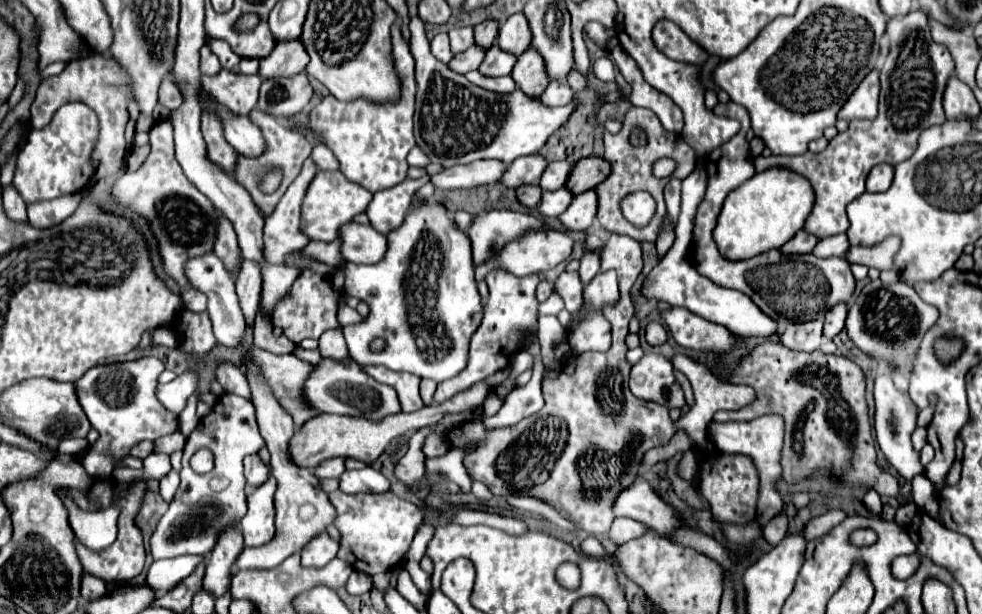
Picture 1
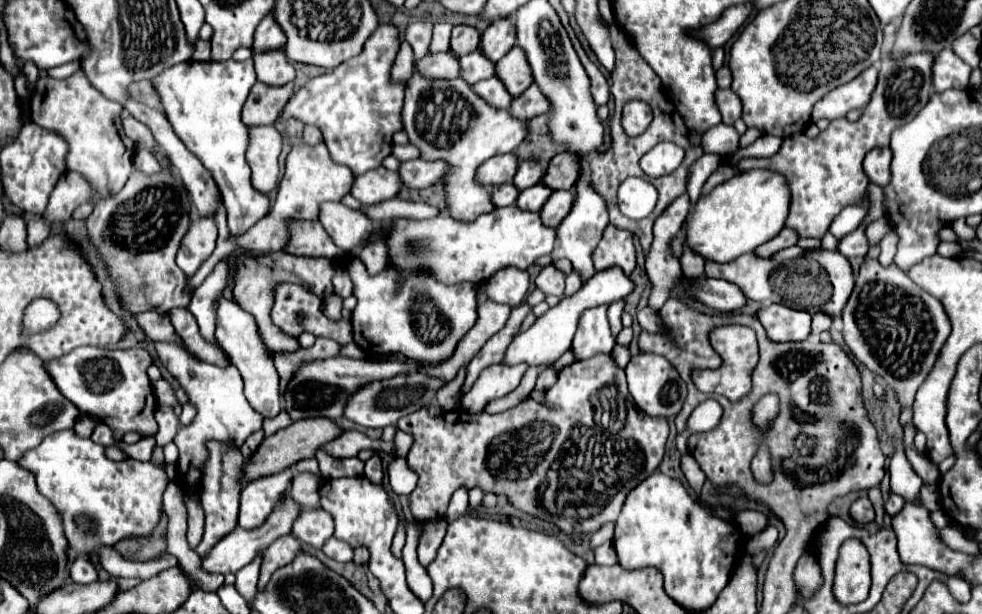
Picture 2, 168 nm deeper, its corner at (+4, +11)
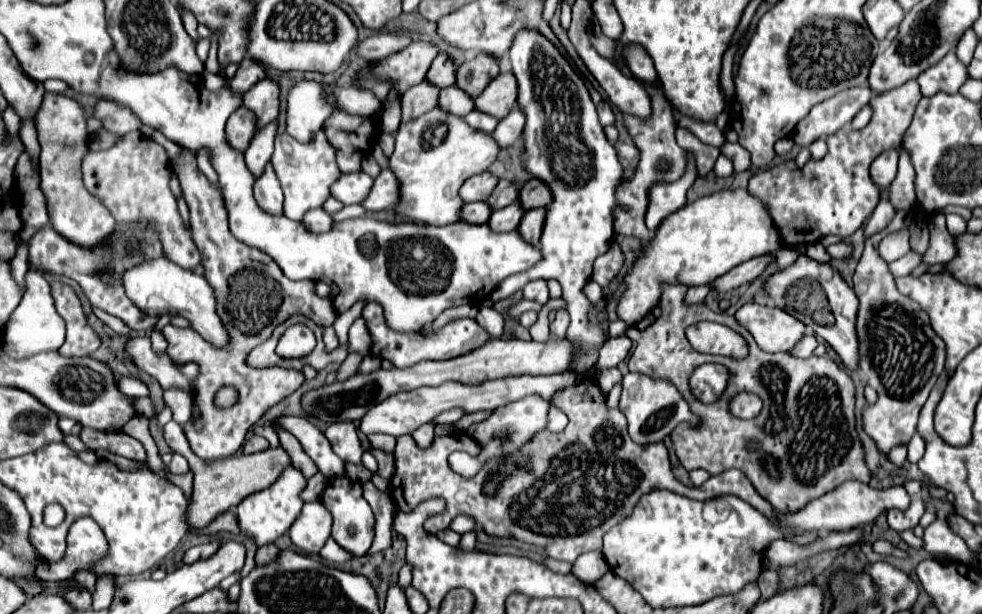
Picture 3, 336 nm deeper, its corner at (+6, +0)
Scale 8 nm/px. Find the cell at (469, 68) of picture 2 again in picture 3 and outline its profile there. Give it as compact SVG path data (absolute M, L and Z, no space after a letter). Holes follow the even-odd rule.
M451 85L447 89L441 89L439 107L447 109L447 113L455 113L459 117L465 117L471 109L475 109L475 101L467 91L463 91L457 85Z

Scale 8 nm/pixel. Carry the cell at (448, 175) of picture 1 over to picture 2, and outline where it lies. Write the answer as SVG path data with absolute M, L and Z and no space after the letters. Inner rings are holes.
M407 160L399 166L399 178L403 188L427 188L435 184L443 174L447 166L445 162L427 162L427 160Z

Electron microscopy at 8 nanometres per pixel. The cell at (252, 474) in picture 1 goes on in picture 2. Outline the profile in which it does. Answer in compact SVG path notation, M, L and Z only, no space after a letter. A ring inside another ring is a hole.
M257 430L257 432L253 432L247 440L245 440L245 444L241 446L241 452L243 452L243 456L245 458L249 458L255 450L257 450L257 446L261 444L261 440L263 440L263 430Z

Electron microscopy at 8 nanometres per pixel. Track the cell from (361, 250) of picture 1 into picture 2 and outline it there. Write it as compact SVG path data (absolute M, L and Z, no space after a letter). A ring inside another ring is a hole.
M323 202L319 210L319 222L325 232L343 250L361 246L373 230L373 222L359 210L351 210L341 202Z

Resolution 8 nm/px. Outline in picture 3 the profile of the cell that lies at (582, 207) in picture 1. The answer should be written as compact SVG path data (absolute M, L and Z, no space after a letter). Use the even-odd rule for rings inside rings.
M531 209L523 215L523 221L519 225L519 233L523 233L523 237L527 237L527 241L531 241L531 245L539 245L541 233L543 233L543 225L545 225L545 215L547 209Z

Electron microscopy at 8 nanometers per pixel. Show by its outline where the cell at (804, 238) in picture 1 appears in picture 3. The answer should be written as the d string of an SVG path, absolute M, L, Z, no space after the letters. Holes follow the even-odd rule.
M759 255L759 257L755 257L755 259L747 261L747 263L741 263L739 267L731 269L723 277L715 279L711 283L711 287L717 289L717 291L721 291L721 293L725 293L725 291L735 289L735 287L739 287L743 283L751 283L753 279L757 279L767 269L767 265L771 261L773 261L773 255Z

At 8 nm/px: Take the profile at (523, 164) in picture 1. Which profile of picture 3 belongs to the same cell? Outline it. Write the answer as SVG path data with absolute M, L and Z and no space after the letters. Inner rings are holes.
M489 171L473 175L471 179L467 179L461 187L461 197L465 203L473 203L473 201L487 201L491 191L495 189L495 185L499 183L499 179L495 175L491 175Z

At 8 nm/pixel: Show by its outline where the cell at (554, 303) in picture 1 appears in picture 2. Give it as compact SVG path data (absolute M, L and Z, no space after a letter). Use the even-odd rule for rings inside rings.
M527 304L515 308L515 310L511 312L505 328L499 330L499 332L473 356L473 360L467 364L467 378L465 378L463 386L461 386L461 392L463 392L463 394L467 394L467 392L471 390L473 382L477 380L477 376L479 376L479 372L481 372L483 368L487 368L489 364L495 364L495 362L501 362L501 360L503 360L503 354L505 354L507 346L509 346L509 344L513 342L513 338L519 334L521 322L525 320L525 316L527 316L529 312L531 312L531 308L529 308Z

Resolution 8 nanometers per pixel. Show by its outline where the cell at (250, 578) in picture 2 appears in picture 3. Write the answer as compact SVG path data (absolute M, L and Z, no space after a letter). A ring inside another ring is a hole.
M289 467L287 471L283 471L283 475L279 477L279 481L275 485L243 499L237 507L237 523L239 523L241 537L253 539L253 543L257 547L263 547L263 545L273 543L275 539L279 539L291 527L291 523L299 515L299 509L303 507L303 503L299 499L299 493L303 491L305 483L307 481L301 475L301 471L297 471L295 467Z

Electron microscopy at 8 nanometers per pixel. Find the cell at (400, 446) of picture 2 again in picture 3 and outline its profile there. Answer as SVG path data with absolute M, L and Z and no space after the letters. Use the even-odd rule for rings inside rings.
M369 435L369 441L375 449L381 449L383 453L389 453L389 455L395 453L395 437L391 435Z

